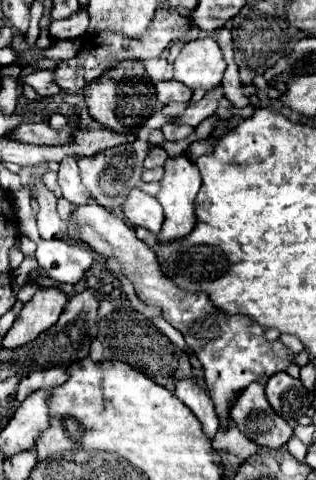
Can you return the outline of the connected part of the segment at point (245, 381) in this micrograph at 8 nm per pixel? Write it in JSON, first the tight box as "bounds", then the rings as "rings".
{"bounds":[71,200,295,428],"rings":[[[89,200],[85,206],[73,208],[71,220],[77,224],[81,240],[85,240],[89,248],[99,254],[115,256],[121,262],[121,270],[135,286],[139,300],[147,306],[159,308],[163,312],[163,318],[183,334],[187,346],[193,350],[203,366],[205,382],[223,428],[227,428],[231,422],[229,406],[237,392],[241,392],[255,380],[265,384],[271,374],[287,370],[289,364],[295,364],[293,352],[281,340],[267,340],[265,330],[249,316],[225,314],[215,308],[215,304],[211,304],[205,292],[193,294],[177,288],[177,284],[173,284],[173,280],[169,280],[169,276],[161,272],[157,254],[135,236],[133,228],[123,224],[117,216],[99,206],[95,200]]]}

